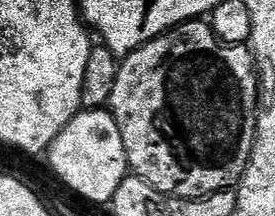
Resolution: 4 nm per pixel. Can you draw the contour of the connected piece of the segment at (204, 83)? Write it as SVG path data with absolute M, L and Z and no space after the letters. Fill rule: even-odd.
M205 19L186 20L121 57L108 110L120 126L129 171L163 197L195 200L233 189L252 154L258 117L258 70L246 44L225 44Z

